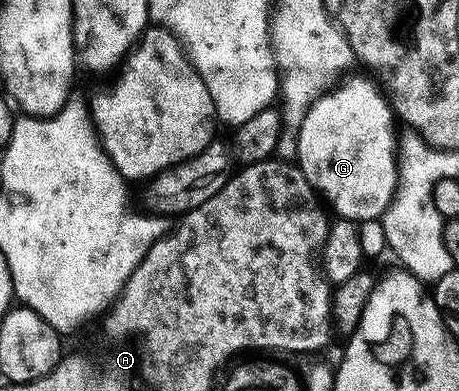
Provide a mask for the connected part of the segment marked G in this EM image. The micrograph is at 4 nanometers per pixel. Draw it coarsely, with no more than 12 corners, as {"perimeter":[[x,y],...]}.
{"perimeter":[[343,78],[296,162],[337,218],[381,220],[400,172],[383,88]]}

